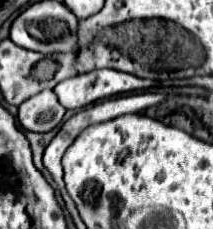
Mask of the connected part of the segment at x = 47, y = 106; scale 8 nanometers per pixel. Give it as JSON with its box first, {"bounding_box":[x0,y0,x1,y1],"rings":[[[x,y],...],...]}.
{"bounding_box":[19,91,65,133],"rings":[[[41,91],[19,105],[19,121],[27,131],[47,133],[55,129],[65,115],[65,109],[59,105],[53,91]]]}

